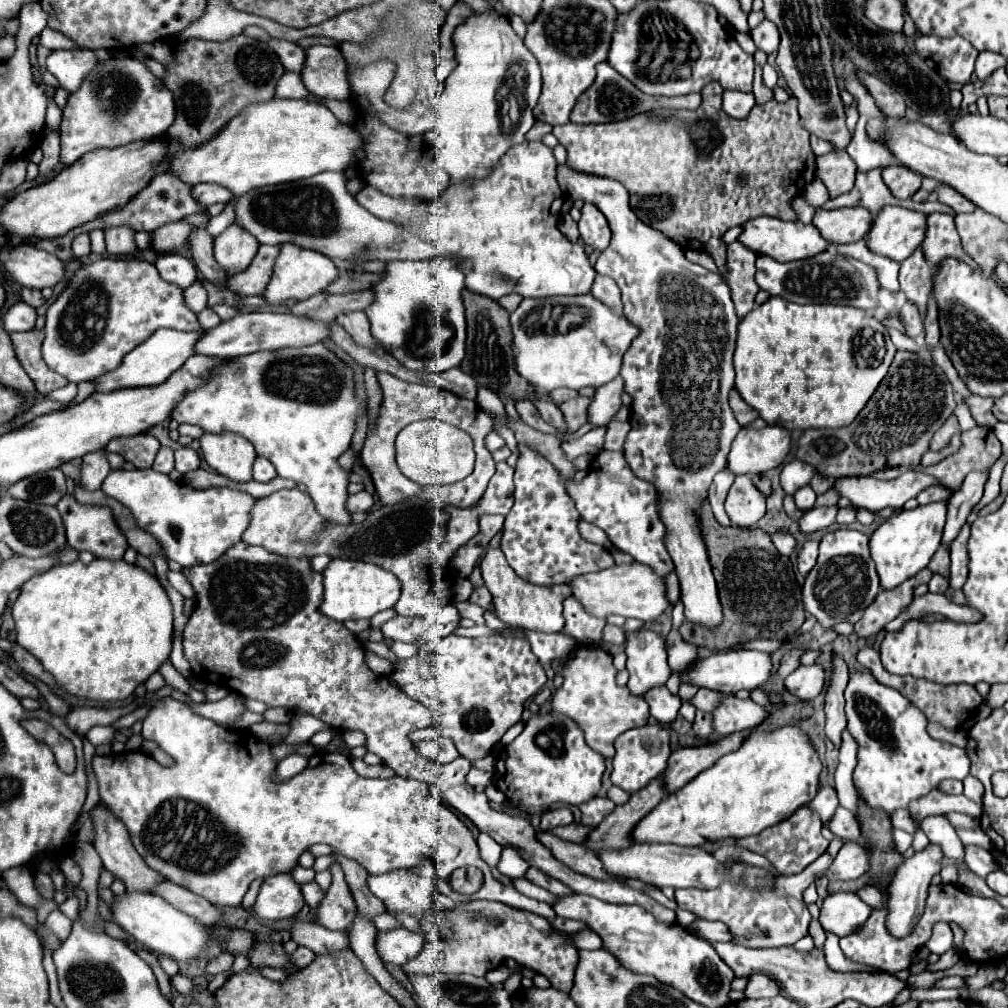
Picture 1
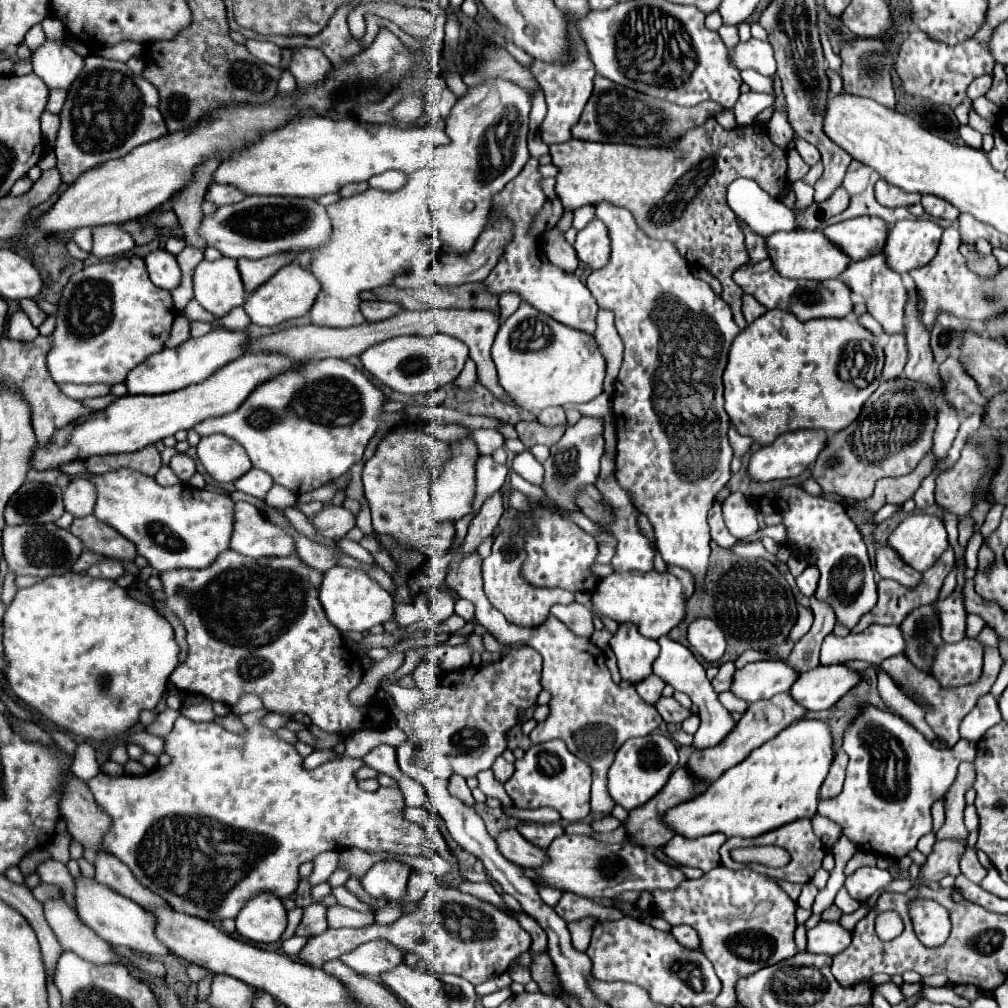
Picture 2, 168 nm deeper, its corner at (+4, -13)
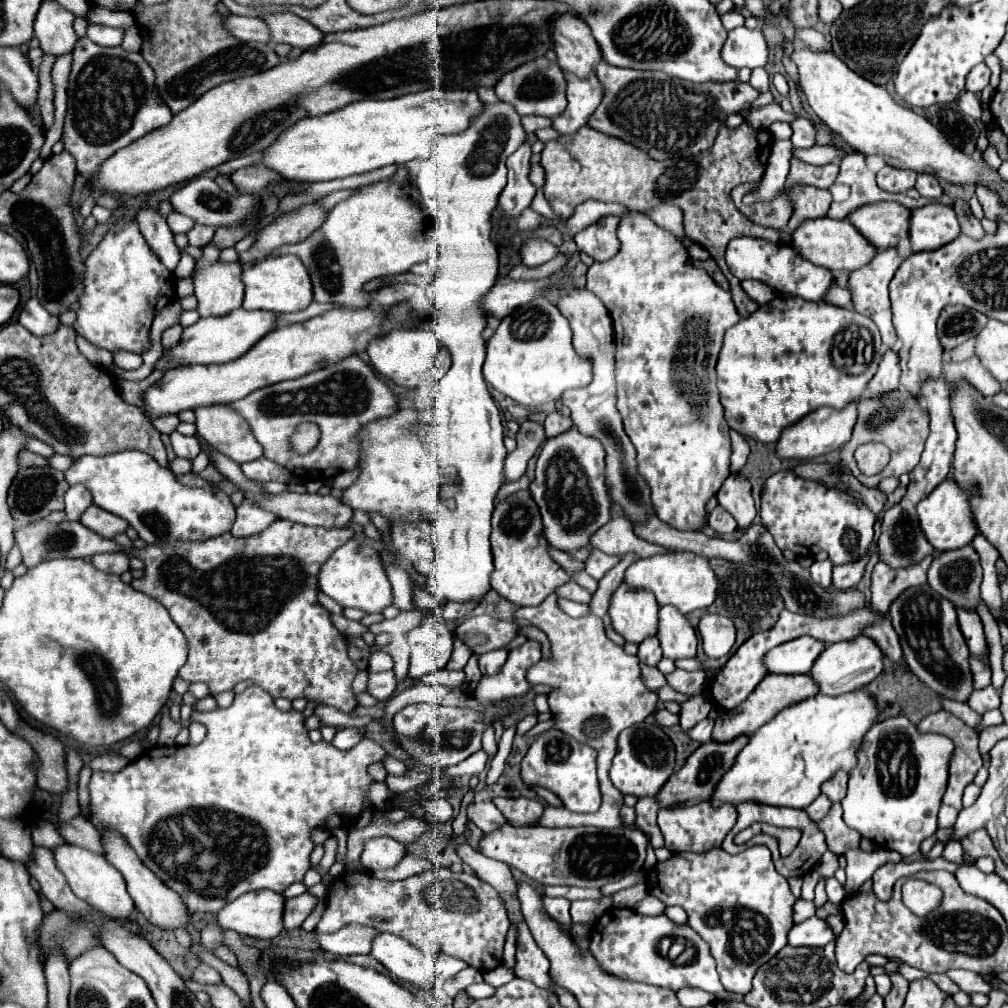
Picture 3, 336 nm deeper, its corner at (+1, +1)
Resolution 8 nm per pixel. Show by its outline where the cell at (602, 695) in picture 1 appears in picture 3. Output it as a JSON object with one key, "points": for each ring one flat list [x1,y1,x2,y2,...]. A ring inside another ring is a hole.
{"points":[[552,592,540,606,520,608,516,612,518,620,526,620,546,632,552,644,552,660,538,662,528,672,532,684,546,684,556,688,548,696,548,706,554,714,554,724,558,730,574,736,578,742,590,742,598,750,598,780,602,788,602,808,594,814,574,814,566,808,546,806,544,814,534,822,534,826,562,828,562,826,596,826,596,828,622,828,626,826,620,818,620,808,624,806,622,794,610,784,608,770,616,752,618,734,642,722,656,710,656,694,642,684,638,672,638,656,628,656,622,646,614,644,604,634,602,618,582,616,570,618,556,606,558,596]]}

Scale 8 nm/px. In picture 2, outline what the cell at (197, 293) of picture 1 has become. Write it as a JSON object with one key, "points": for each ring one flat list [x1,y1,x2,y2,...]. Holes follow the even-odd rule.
{"points":[[183,312,177,314,177,318,173,322,171,338,167,340,167,346,179,346,181,342,185,342,189,338,189,326,191,326,191,320]]}

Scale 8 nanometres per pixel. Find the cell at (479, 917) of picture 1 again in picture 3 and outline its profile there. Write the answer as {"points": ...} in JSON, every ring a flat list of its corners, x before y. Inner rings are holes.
{"points":[[444,866,396,882,378,880,370,872,344,870,328,886,326,910,316,930,336,932,354,922,396,934,424,954,450,954,478,970,502,964,504,940,510,928,506,908,502,908,502,900,498,900,498,892,490,884,478,880,472,872,456,874]]}

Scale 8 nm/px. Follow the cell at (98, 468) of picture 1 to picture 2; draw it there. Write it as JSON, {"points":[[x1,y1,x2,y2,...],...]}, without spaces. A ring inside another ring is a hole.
{"points":[[75,478,63,492,65,510,71,512,75,518,93,514,95,500,97,500,97,488,89,478]]}

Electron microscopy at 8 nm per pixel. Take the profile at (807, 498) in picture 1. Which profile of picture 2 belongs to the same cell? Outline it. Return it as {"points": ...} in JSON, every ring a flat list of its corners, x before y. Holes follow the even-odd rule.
{"points":[[787,486,777,494,775,508,783,514,783,524,787,526,789,542,803,542,793,544,793,548,805,554,807,546,819,546,817,566,821,578,817,584,817,594,813,596,835,610,839,624,853,628,859,622,859,618,875,606,877,584,873,580,873,568,869,564,867,546,855,522,847,516,845,506,823,500,821,496,811,496,799,486]]}

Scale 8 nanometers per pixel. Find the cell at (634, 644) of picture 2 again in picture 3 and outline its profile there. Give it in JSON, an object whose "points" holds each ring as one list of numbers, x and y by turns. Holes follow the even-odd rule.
{"points":[[626,582,618,586,610,600,610,618,618,634,628,642,640,644,646,636,658,632,658,602,654,594,644,588,630,588]]}

